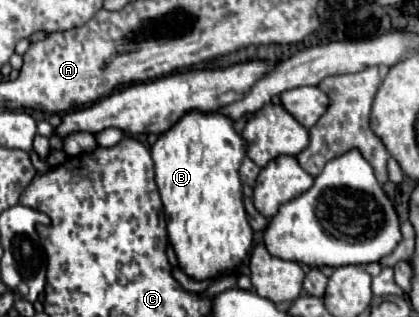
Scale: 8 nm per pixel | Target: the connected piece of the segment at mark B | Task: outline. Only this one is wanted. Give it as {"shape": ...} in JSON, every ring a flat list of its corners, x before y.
{"shape":[[189,112,169,132,159,136,151,148,151,156,155,162,155,182,165,208,169,242,175,250,179,268,197,282,237,274,253,248,253,230,241,202,243,192,237,174,245,158,245,142,233,130,233,120,223,114]]}

